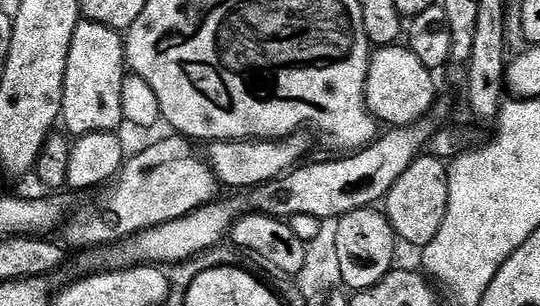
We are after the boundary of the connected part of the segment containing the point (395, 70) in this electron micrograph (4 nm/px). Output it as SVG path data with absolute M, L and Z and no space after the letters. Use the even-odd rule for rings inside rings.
M407 45L379 47L368 59L368 79L364 85L364 99L368 102L368 111L377 123L388 122L386 124L389 127L414 125L420 118L427 116L431 107L437 102L436 82L432 76L434 76L433 71L426 64L422 64Z

